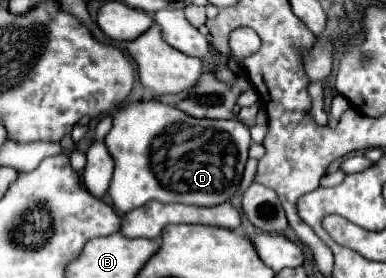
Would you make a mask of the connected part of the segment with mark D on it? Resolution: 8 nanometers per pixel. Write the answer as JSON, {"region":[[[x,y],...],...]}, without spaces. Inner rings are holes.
{"region":[[[145,100],[117,110],[105,144],[115,160],[109,198],[113,208],[125,214],[151,200],[193,206],[219,206],[229,202],[241,182],[251,136],[243,122],[197,120],[173,106]],[[153,168],[161,168],[161,180]]]}

